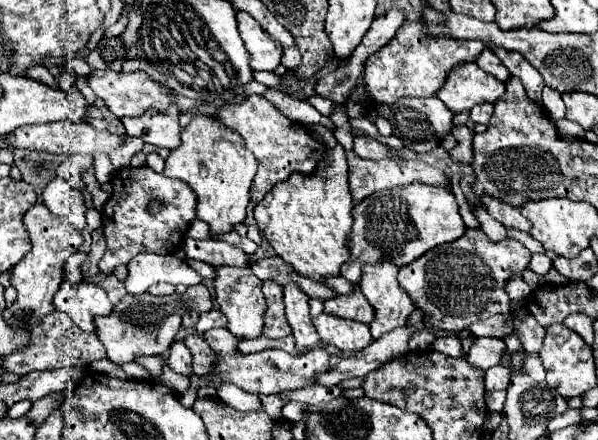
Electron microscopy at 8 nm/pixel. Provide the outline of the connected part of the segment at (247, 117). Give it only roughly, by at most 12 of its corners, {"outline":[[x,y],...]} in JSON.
{"outline":[[262,94],[220,106],[256,156],[258,204],[292,172],[314,174],[324,142]]}

